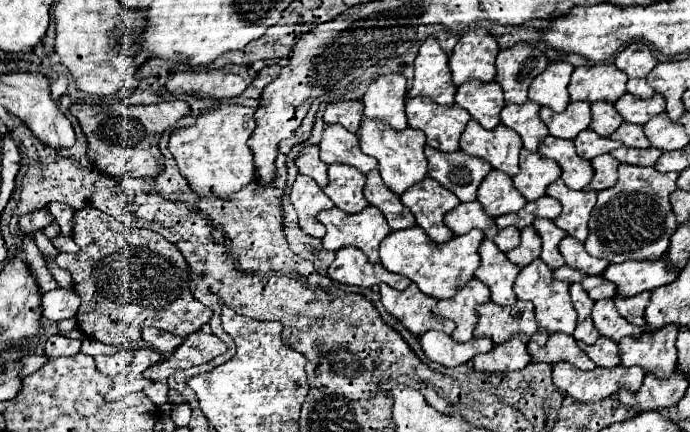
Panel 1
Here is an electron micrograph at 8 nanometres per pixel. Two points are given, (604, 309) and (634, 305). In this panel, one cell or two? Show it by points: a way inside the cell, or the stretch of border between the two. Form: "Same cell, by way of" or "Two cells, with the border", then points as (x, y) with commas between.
Two cells, with the border (613, 298), (617, 310), (625, 317), (625, 320), (632, 322), (634, 325), (644, 327)

